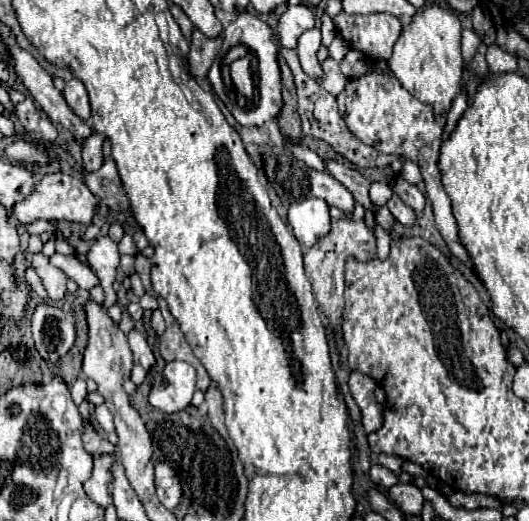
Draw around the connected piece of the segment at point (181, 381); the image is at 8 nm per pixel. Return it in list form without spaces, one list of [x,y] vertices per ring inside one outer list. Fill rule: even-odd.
[[[167,362],[161,382],[155,382],[149,394],[149,404],[161,412],[179,412],[191,404],[195,392],[195,368],[187,362]]]

